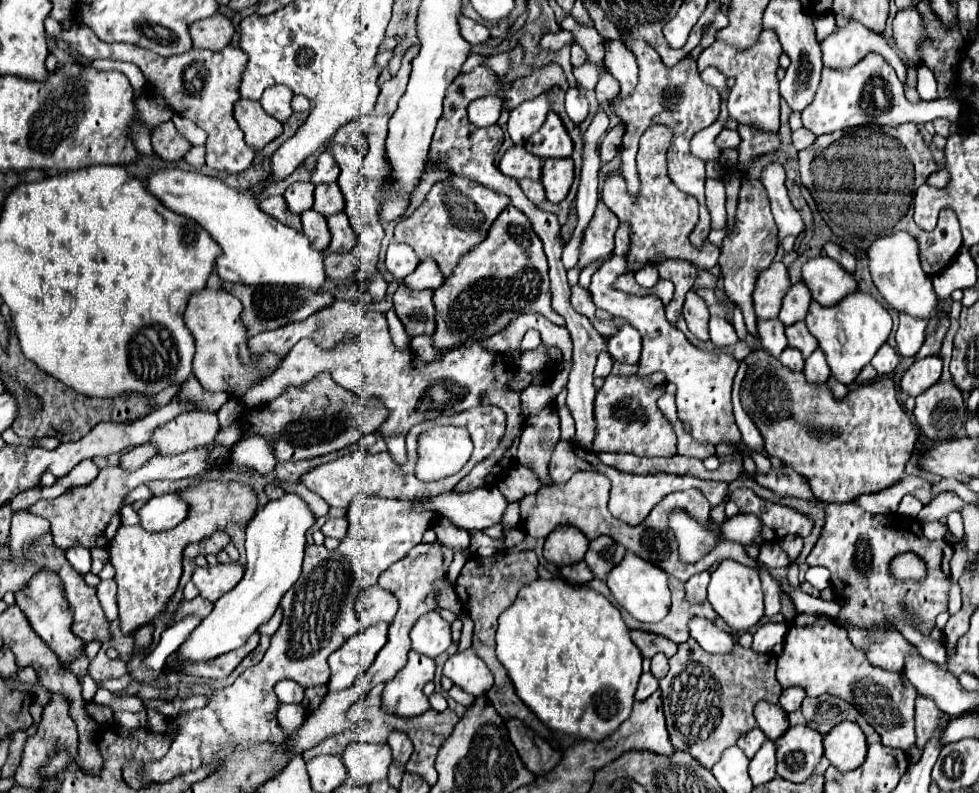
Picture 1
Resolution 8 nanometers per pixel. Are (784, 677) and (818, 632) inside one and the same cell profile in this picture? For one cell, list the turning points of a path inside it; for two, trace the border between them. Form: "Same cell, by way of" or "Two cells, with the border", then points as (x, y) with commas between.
Same cell, by way of (784, 675)

